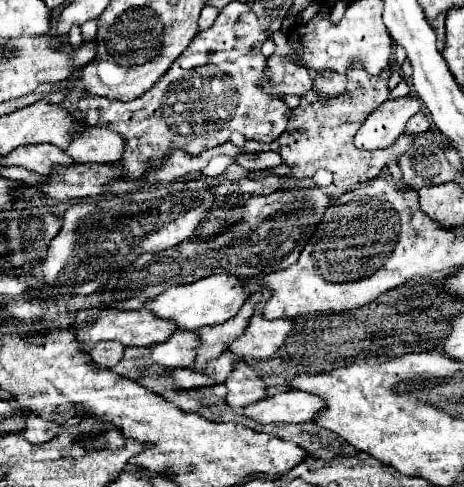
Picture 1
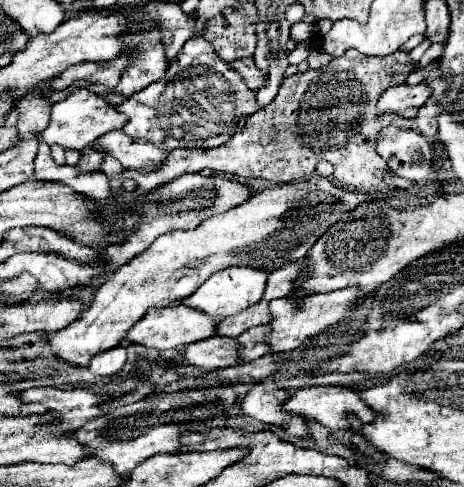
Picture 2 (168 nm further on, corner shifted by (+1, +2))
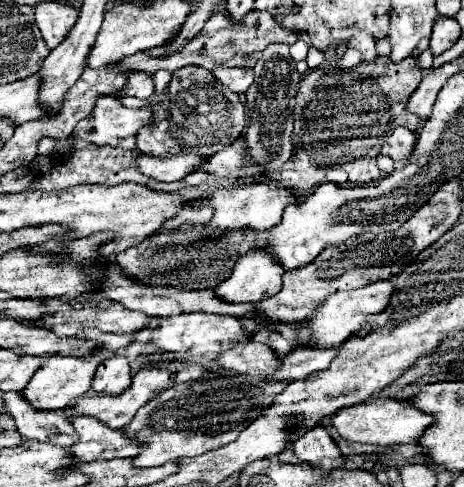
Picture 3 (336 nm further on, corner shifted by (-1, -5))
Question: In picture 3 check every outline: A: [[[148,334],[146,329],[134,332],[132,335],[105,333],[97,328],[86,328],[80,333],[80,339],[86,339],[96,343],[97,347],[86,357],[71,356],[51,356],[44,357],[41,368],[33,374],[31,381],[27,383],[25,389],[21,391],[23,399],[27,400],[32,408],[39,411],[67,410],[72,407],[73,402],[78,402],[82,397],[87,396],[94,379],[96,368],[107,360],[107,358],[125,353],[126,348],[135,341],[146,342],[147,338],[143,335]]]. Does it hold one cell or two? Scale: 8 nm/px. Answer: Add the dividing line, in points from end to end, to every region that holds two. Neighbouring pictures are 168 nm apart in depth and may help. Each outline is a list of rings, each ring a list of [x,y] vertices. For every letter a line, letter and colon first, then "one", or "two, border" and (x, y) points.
A: one

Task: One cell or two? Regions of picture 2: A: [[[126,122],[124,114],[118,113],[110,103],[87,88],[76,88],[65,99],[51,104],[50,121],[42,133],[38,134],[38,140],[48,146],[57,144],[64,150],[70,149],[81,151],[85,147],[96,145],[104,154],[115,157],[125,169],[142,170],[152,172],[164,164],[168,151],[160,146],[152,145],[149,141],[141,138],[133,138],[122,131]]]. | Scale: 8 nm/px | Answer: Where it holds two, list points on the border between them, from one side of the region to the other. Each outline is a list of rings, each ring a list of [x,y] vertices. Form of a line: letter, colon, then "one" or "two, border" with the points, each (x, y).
A: two, border (121, 130), (113, 129), (106, 132), (99, 136), (93, 142), (94, 144)

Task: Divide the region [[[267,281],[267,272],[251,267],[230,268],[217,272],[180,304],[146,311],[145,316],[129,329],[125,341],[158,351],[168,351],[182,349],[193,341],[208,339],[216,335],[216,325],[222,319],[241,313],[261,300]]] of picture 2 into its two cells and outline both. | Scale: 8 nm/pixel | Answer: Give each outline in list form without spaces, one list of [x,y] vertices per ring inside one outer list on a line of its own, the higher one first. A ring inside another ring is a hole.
[[[251,267],[225,269],[206,279],[197,291],[194,291],[189,297],[185,297],[185,300],[182,300],[180,304],[189,306],[191,309],[201,310],[202,313],[217,318],[221,322],[222,319],[241,313],[261,300],[267,281],[268,274],[262,269]]]
[[[176,304],[174,306],[151,308],[145,312],[140,321],[136,321],[126,334],[127,343],[144,345],[146,348],[162,350],[182,349],[184,345],[192,344],[193,341],[208,339],[216,335],[216,325],[220,321],[217,318],[209,317],[201,310],[191,309],[189,306]]]

